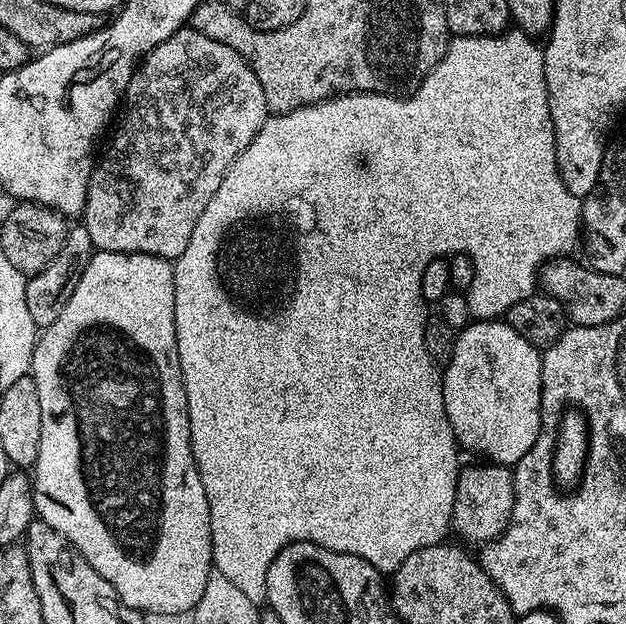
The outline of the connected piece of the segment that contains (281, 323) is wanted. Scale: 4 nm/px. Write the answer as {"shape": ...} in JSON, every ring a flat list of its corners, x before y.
{"shape":[[505,31,491,37,457,37,453,36,448,42,448,50,443,59,424,76,424,82,408,96,389,95,387,93,346,93,343,96,334,96,326,101,314,105,302,106,301,109,289,113,277,113,269,116,262,131,254,135,250,147,238,155,238,159,226,171,218,191,214,191,214,199,206,203,206,211,194,226,194,235,190,235,190,243,186,243,186,251,175,258,172,274,174,275,174,327,176,328,176,342,178,343,178,359,182,379,186,387,186,403,188,404,188,426,190,427,190,443,194,463,198,467,198,475,202,479,202,487,206,491,206,499,210,507,210,531,212,532,212,564,226,575,257,606,265,604,268,592,266,591,266,575,270,571,270,563,274,563,276,556,287,545,295,541,309,541,332,549,336,553,345,553,361,557,370,563,381,574,395,574,396,568,414,551,422,547,441,544,444,537,452,529,452,512,454,511,454,497,458,475,462,468,461,454,458,452,456,436,450,427,450,419,446,413,440,413,440,401,444,398,443,381,436,385,437,373,420,373,420,353,412,353,412,349,426,349,424,329,428,326,429,314,424,313,426,302,422,295,422,271,431,261,447,258,447,253,469,253,472,256,472,265,480,269,480,277,484,280,484,313,488,319,499,318,505,310,514,303,526,301,538,289,538,270,545,261,553,257,563,257,571,254,576,245,576,236,582,233,582,201,581,198,570,195,560,178,556,166,556,132,548,106,548,92,544,78,544,50,531,36,521,31]]}

